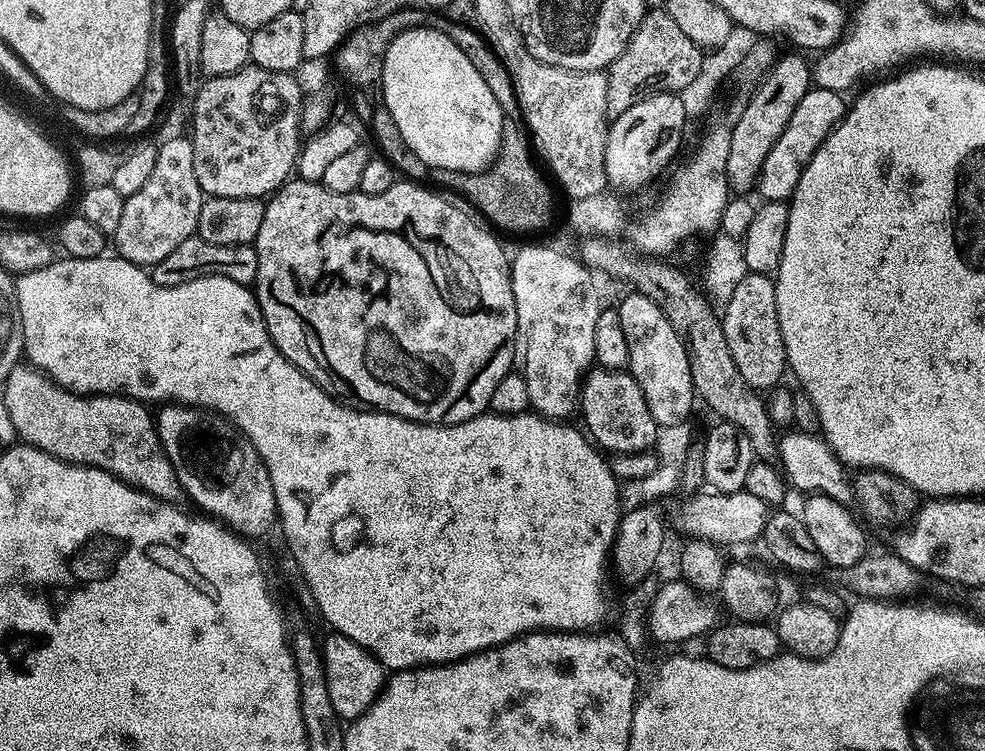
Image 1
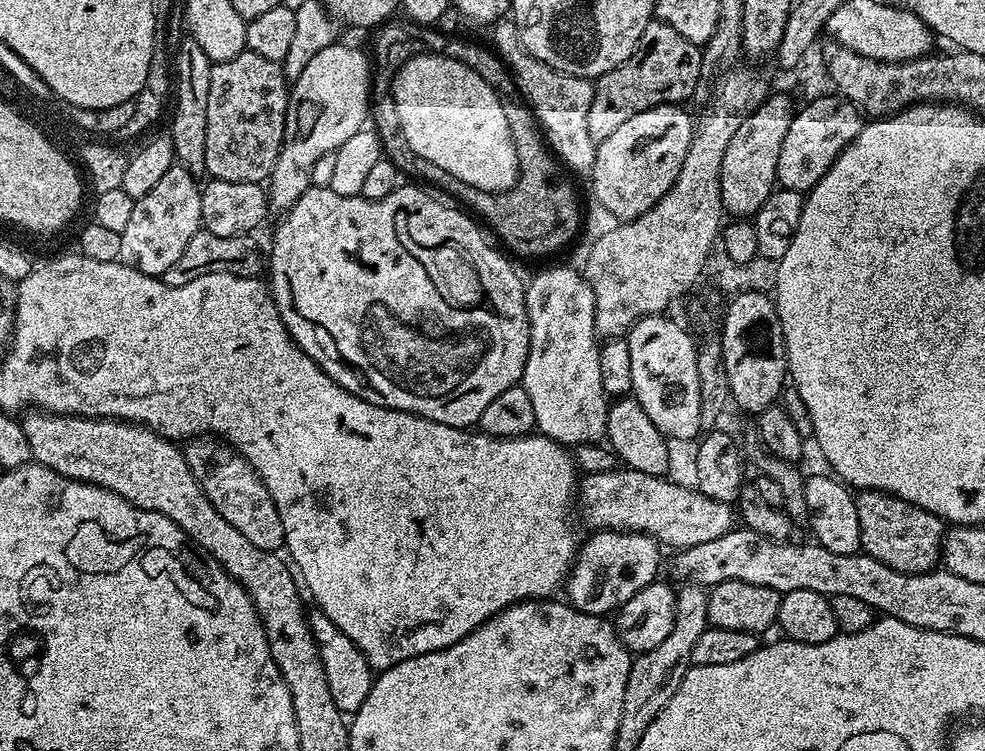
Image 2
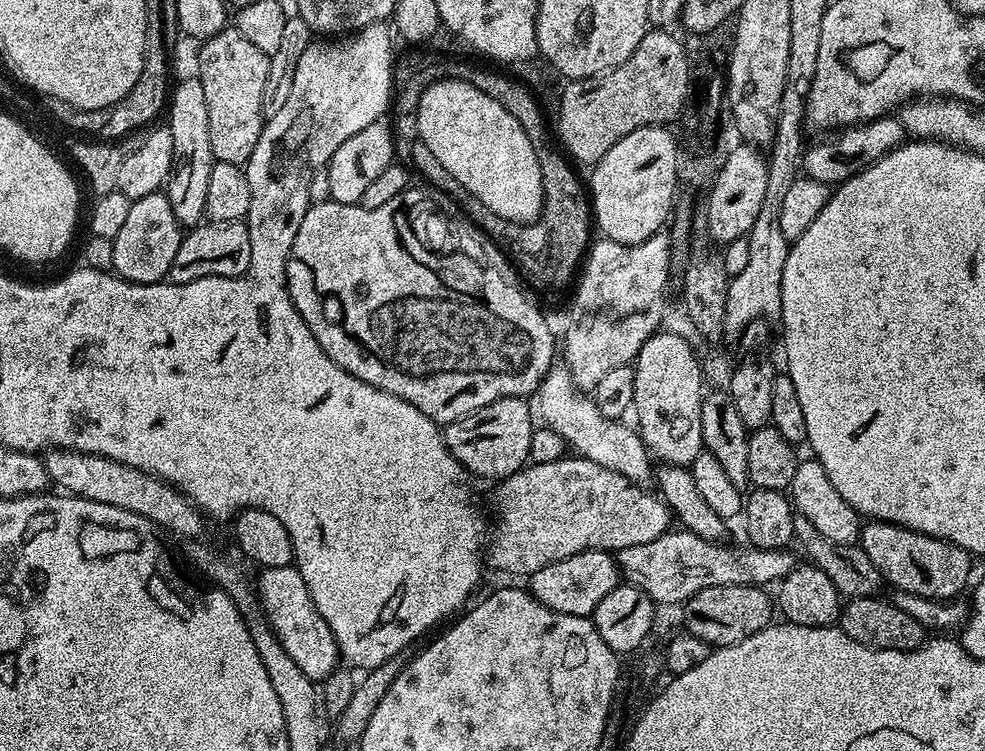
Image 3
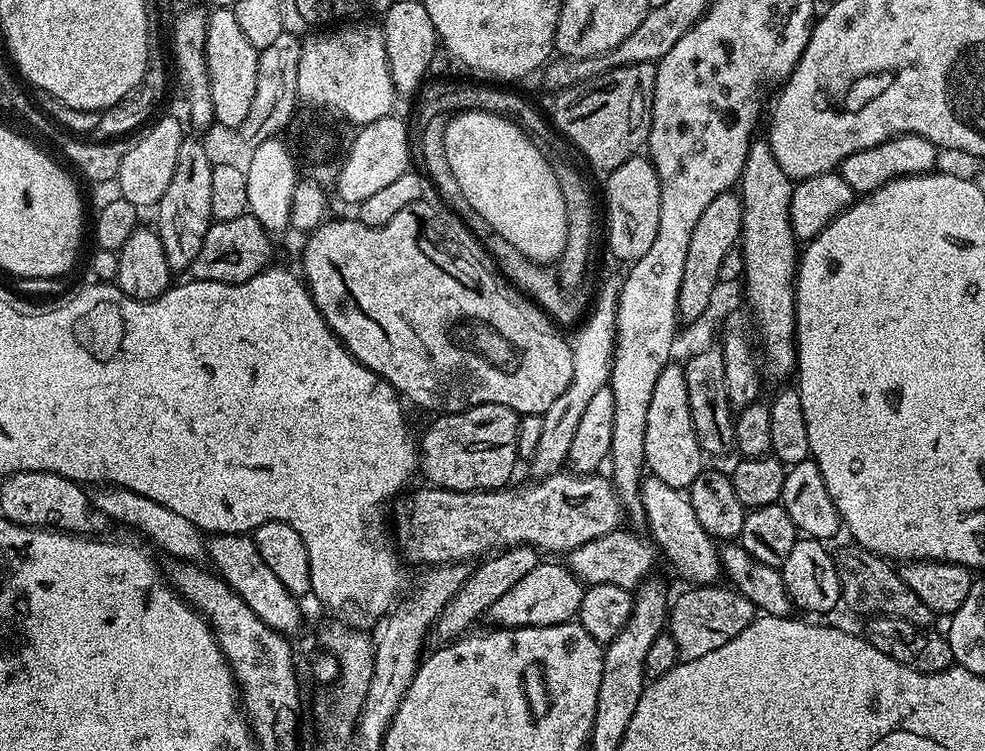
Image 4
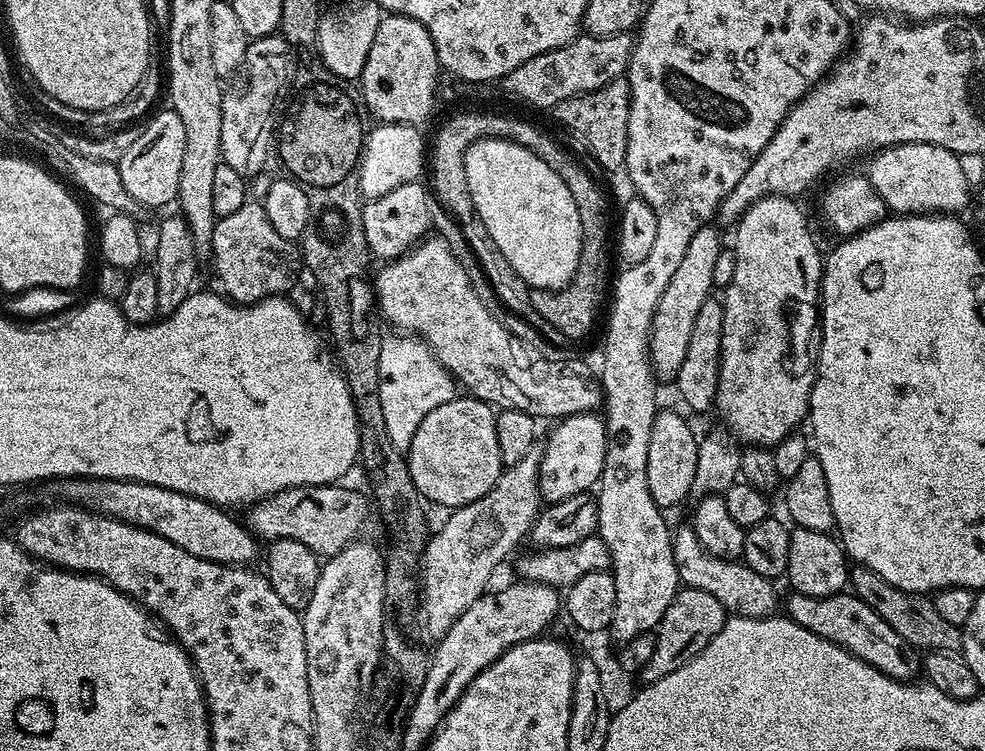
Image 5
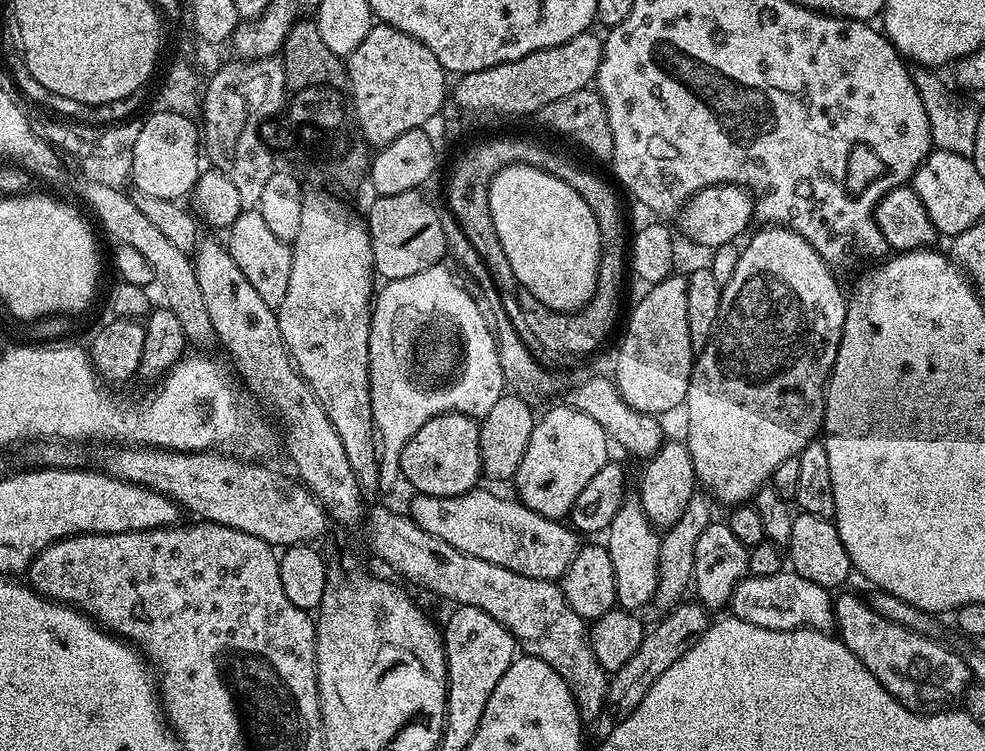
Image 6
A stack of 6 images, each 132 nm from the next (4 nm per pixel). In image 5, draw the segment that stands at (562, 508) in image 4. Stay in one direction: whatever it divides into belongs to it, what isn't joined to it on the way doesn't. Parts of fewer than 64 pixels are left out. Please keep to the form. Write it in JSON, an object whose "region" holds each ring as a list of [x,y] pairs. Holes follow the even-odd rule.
{"region":[[[339,483],[298,486],[268,496],[247,509],[247,527],[264,542],[294,538],[318,557],[338,554],[363,533],[360,531],[368,520],[368,506],[370,510],[367,495],[359,496],[352,488],[340,487],[344,486]]]}

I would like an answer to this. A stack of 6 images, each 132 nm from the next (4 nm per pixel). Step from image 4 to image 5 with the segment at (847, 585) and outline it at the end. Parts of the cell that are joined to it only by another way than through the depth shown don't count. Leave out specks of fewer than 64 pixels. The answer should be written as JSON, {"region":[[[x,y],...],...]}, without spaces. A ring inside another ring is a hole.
{"region":[[[853,567],[850,572],[850,588],[882,622],[886,622],[893,630],[898,630],[901,641],[913,649],[924,648],[929,652],[959,653],[961,625],[954,622],[946,622],[938,610],[934,610],[931,599],[927,595],[918,592],[898,590],[898,586],[890,586],[886,578],[874,574],[869,568]],[[913,644],[913,645],[912,645]]]}

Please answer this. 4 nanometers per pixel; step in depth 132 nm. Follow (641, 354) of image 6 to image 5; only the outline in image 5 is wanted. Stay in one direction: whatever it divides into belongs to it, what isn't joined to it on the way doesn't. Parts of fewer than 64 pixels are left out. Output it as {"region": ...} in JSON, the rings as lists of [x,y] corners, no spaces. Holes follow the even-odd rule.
{"region":[[[700,226],[691,233],[684,253],[679,253],[675,261],[670,283],[662,290],[662,298],[656,307],[652,319],[652,329],[648,335],[648,356],[652,359],[653,369],[661,377],[671,377],[682,366],[686,359],[686,346],[690,346],[690,334],[694,330],[694,318],[702,302],[713,295],[714,265],[722,247],[720,232],[716,228]]]}

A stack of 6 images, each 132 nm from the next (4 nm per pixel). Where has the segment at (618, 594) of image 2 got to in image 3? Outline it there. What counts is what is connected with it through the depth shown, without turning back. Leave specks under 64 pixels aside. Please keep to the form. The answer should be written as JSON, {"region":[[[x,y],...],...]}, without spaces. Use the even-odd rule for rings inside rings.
{"region":[[[579,552],[562,562],[550,562],[533,576],[527,577],[526,588],[533,598],[562,614],[591,617],[592,611],[621,583],[620,565],[611,552]]]}

